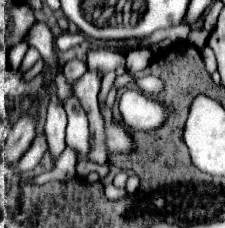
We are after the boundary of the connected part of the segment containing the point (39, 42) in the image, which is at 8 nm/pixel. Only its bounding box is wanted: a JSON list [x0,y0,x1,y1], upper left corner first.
[26,24,55,68]

